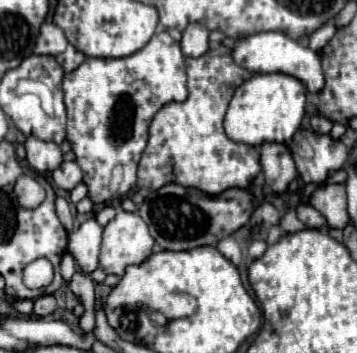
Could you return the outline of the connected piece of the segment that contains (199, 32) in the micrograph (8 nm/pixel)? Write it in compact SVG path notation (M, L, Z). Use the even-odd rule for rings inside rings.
M189 24L181 38L181 50L189 58L199 58L209 50L209 30L205 26Z

